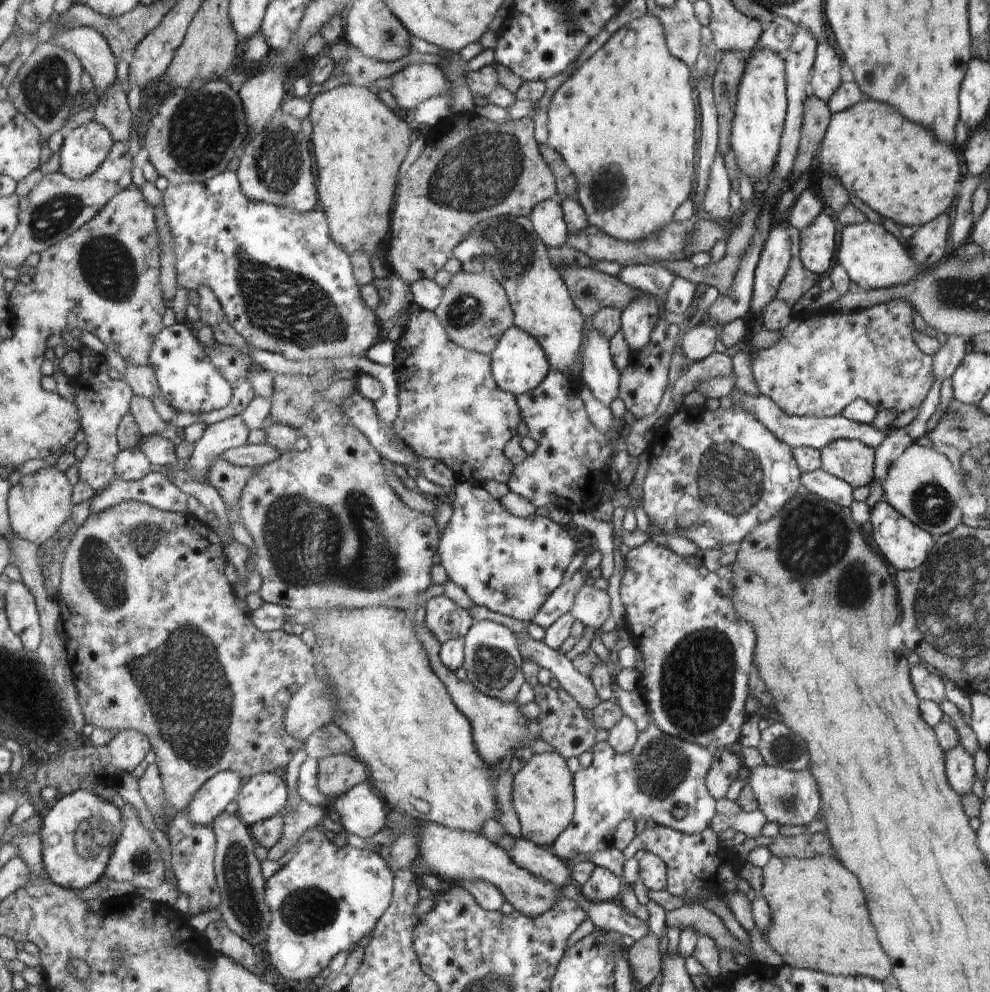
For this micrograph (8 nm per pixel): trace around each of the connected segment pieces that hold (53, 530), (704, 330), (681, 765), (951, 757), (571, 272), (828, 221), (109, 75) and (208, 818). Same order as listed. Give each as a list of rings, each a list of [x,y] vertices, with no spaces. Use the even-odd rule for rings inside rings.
[[[56,466],[42,468],[36,473],[23,476],[11,490],[10,516],[12,528],[22,538],[35,542],[41,547],[49,542],[63,529],[64,524],[71,520],[75,512],[74,484],[65,472]]]
[[[699,322],[684,332],[681,351],[688,360],[698,362],[715,352],[717,339],[718,336],[712,326],[706,326],[706,324]]]
[[[654,719],[648,728],[639,732],[636,746],[628,754],[616,754],[608,741],[598,741],[593,747],[593,759],[587,768],[581,767],[576,773],[576,822],[564,830],[564,838],[552,846],[554,854],[562,860],[572,860],[578,854],[594,854],[614,844],[614,832],[624,818],[654,820],[657,825],[680,831],[686,835],[702,833],[715,815],[715,797],[707,789],[707,774],[711,770],[714,754],[710,749],[675,738],[660,730]]]
[[[961,743],[946,752],[946,771],[951,786],[961,795],[970,794],[974,786],[974,765],[971,755]]]
[[[563,265],[560,267],[560,274],[563,274],[563,281],[567,283],[571,297],[575,305],[583,313],[583,318],[593,318],[595,314],[608,306],[618,308],[622,311],[630,305],[640,294],[640,289],[633,289],[627,283],[620,282],[620,279],[610,274],[606,274],[595,267],[574,267]]]
[[[822,210],[814,224],[800,232],[799,257],[804,268],[814,273],[820,272],[820,274],[817,274],[820,278],[822,276],[822,272],[828,272],[830,268],[833,268],[832,262],[834,262],[834,252],[836,252],[836,228],[834,228],[832,216],[830,216],[830,214],[826,214],[826,212]]]
[[[77,26],[72,30],[60,30],[56,34],[56,45],[64,47],[68,50],[72,50],[81,58],[84,68],[92,76],[94,83],[94,90],[100,94],[108,94],[108,90],[112,90],[112,86],[116,86],[118,82],[118,62],[119,59],[116,56],[115,51],[111,47],[111,43],[108,42],[107,38],[104,38],[104,34],[96,28],[89,26]]]
[[[233,770],[219,772],[200,789],[191,805],[184,808],[184,812],[190,814],[194,824],[213,826],[218,816],[222,816],[226,808],[237,800],[244,784],[242,778]]]

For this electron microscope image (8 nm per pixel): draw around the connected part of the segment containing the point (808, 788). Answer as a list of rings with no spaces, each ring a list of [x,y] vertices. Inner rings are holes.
[[[760,764],[756,768],[743,770],[745,781],[755,791],[759,801],[759,809],[768,822],[776,822],[778,826],[802,826],[812,824],[818,819],[818,812],[823,808],[823,799],[818,790],[814,776],[808,770],[791,771],[779,766]]]

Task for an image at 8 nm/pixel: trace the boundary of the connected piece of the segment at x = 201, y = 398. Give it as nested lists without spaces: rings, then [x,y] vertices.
[[[176,322],[171,327],[164,328],[152,350],[151,365],[158,375],[163,396],[176,412],[206,414],[232,404],[235,396],[232,383],[228,382],[226,376],[212,362],[196,332],[184,323]]]

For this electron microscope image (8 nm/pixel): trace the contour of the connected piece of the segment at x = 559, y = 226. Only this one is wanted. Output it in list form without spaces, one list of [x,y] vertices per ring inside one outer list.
[[[559,199],[539,202],[530,214],[532,226],[548,246],[566,247],[568,225]]]

